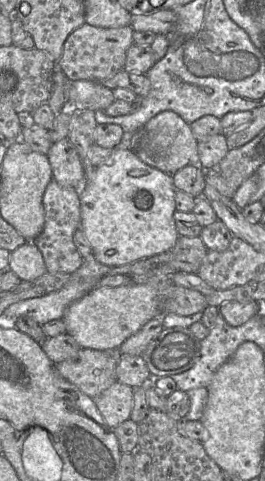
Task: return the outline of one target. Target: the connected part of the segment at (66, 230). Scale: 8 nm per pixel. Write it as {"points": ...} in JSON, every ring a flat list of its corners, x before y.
{"points":[[53,179,43,194,44,226,41,233,31,241,41,252,48,273,71,274,83,263,73,243,73,234,80,227,80,202,75,189,60,186]]}

